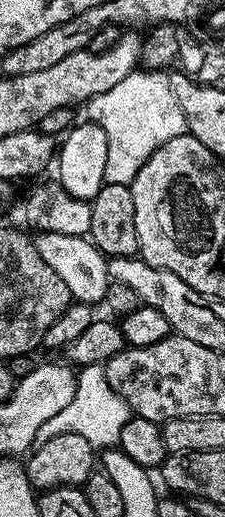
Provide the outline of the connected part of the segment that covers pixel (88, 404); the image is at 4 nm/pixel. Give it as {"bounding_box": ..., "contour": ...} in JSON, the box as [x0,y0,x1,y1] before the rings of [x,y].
{"bounding_box":[35,365,132,451],"contour":[[[85,365],[78,370],[77,392],[73,395],[73,400],[38,429],[35,445],[49,443],[49,439],[54,439],[56,435],[82,435],[89,439],[89,443],[95,446],[96,450],[107,451],[103,449],[109,448],[110,445],[118,446],[121,427],[124,427],[132,416],[125,399],[121,399],[121,395],[117,395],[117,391],[109,387],[109,379],[105,379],[103,365]]]}

